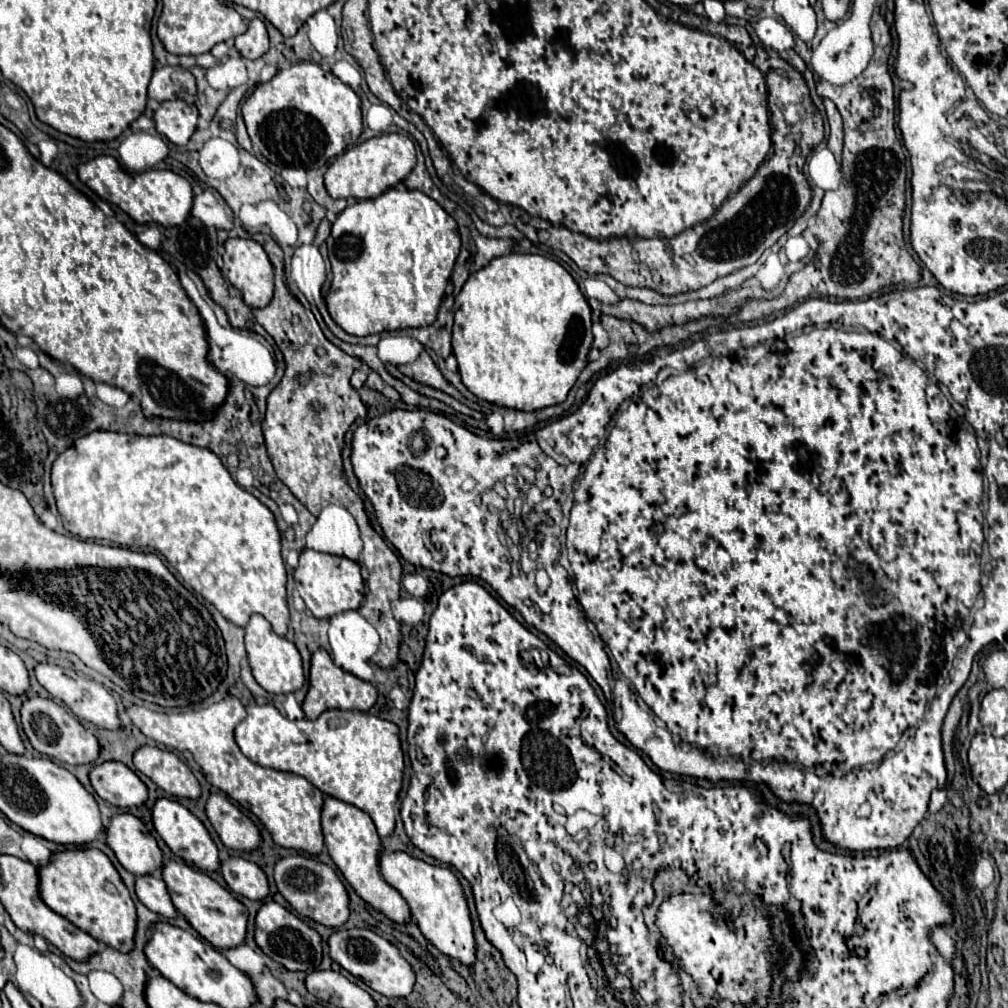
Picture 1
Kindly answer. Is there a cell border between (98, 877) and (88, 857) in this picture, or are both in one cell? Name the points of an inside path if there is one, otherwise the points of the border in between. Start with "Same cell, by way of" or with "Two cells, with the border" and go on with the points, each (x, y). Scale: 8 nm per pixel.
Same cell, by way of (99, 874)

